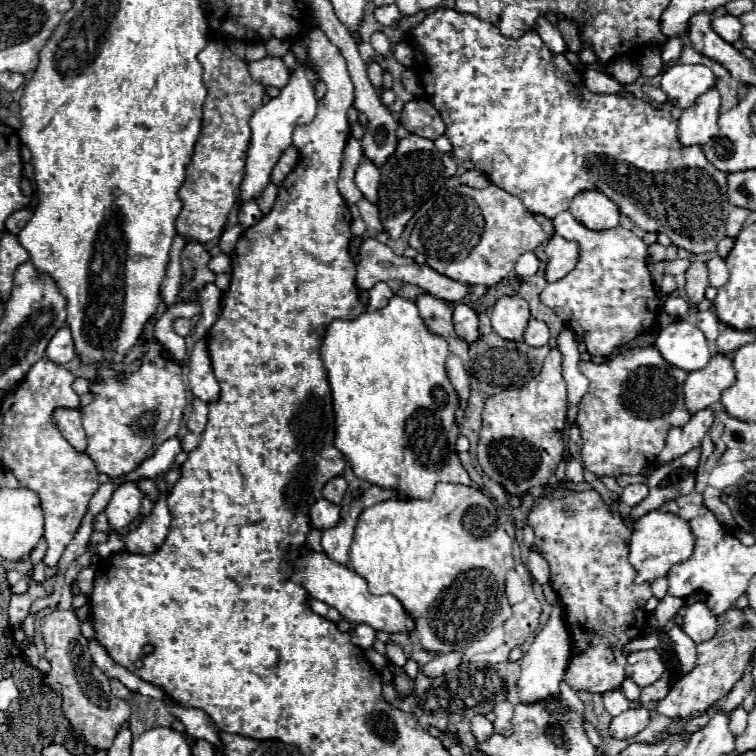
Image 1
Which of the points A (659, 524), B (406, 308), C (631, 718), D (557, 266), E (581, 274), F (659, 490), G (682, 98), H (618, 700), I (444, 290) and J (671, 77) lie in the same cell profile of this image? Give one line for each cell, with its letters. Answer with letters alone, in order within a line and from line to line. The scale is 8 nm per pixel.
A
B
C
D
E
F
G J
H
I

